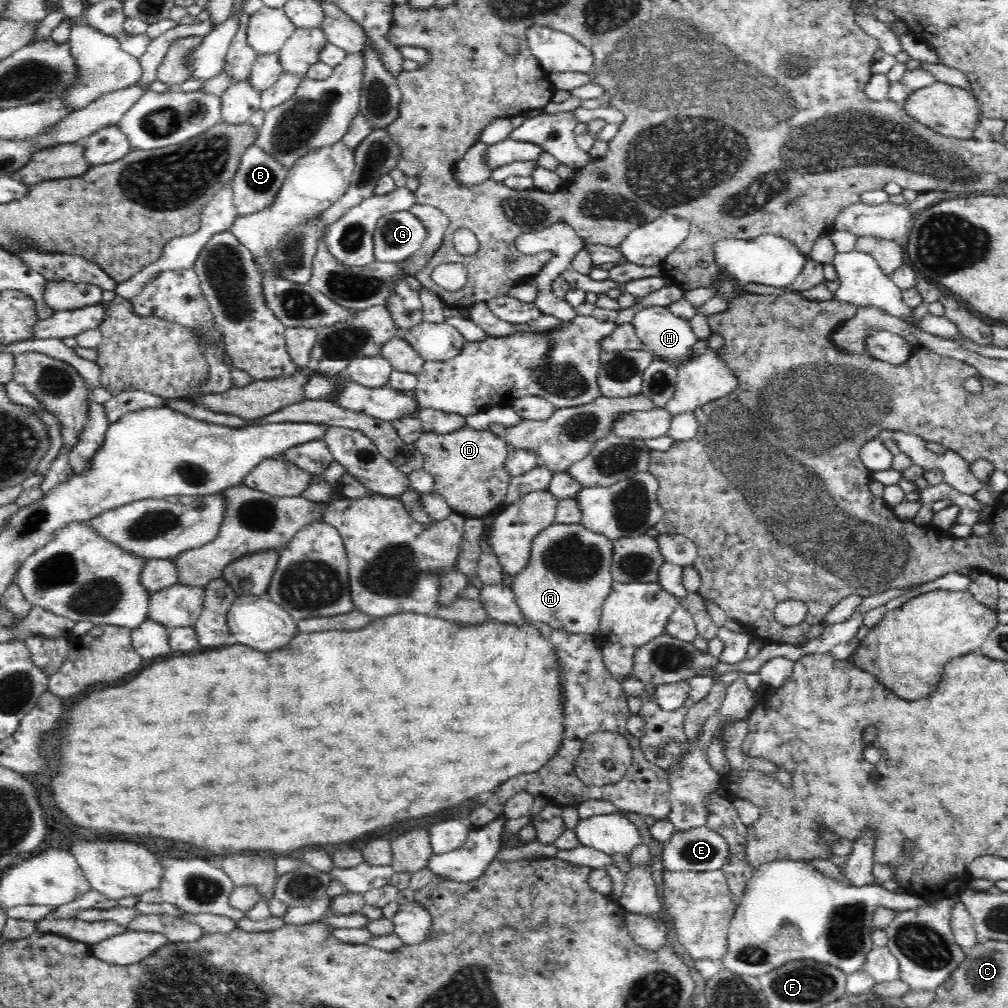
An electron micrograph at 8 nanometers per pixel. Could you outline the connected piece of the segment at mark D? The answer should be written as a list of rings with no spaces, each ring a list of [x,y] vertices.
[[[464,424],[462,428],[446,433],[423,428],[418,440],[412,444],[422,453],[423,469],[434,477],[434,491],[446,499],[454,513],[483,518],[502,507],[513,478],[505,467],[510,448],[490,427],[478,430]]]

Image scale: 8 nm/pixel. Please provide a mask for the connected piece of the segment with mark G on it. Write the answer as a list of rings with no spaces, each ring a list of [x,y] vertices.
[[[409,210],[388,212],[378,218],[373,236],[374,252],[380,262],[404,261],[425,243],[426,225]]]

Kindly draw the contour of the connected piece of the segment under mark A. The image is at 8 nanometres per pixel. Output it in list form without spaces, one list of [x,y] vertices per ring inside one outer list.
[[[554,523],[544,528],[531,546],[529,565],[514,577],[514,591],[528,621],[545,622],[572,634],[599,635],[602,605],[613,585],[613,542],[581,523]]]

